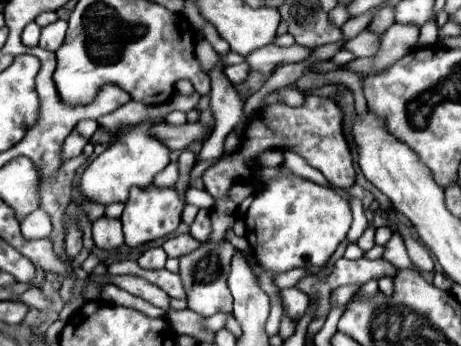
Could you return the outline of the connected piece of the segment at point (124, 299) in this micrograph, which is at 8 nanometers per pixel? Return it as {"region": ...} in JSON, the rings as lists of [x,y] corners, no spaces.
{"region":[[[104,284],[104,286],[100,286],[100,296],[102,296],[102,300],[106,300],[106,302],[130,306],[130,308],[134,308],[134,310],[144,312],[146,316],[152,316],[152,318],[156,318],[156,316],[166,316],[166,312],[164,312],[162,308],[156,308],[156,306],[152,306],[150,302],[146,302],[146,300],[142,300],[142,298],[138,298],[138,296],[132,296],[132,294],[128,294],[126,290],[122,290],[122,288],[114,286],[114,284]]]}

